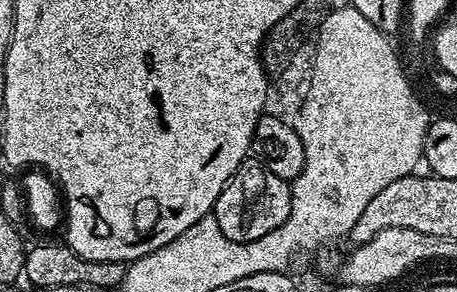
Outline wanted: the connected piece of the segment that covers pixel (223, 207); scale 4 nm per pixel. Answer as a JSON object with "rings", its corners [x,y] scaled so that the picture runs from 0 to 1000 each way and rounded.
{"rings":[[[538,555],[490,637],[481,678],[473,678],[464,733],[473,760],[481,760],[481,788],[490,788],[490,801],[499,801],[503,825],[519,842],[578,815],[578,801],[604,788],[604,774],[613,774],[632,729],[635,630],[604,610],[604,596],[573,562]]]}

